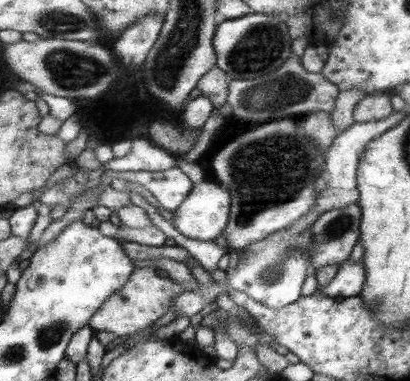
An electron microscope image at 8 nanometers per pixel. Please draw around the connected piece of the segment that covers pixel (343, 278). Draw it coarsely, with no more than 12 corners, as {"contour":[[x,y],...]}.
{"contour":[[347,260],[317,293],[334,299],[360,296],[364,260]]}

